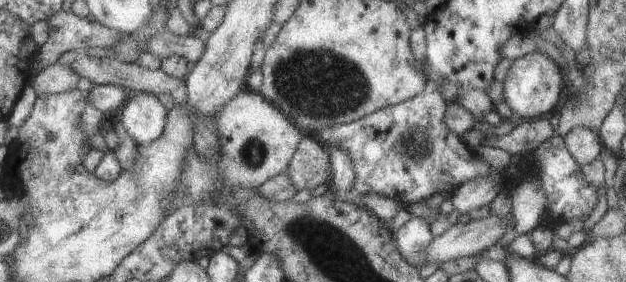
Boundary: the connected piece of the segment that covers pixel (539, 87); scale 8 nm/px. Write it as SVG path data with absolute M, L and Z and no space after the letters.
M538 51L514 59L502 83L503 99L507 107L522 121L547 116L551 109L558 107L566 94L561 69L547 54Z

